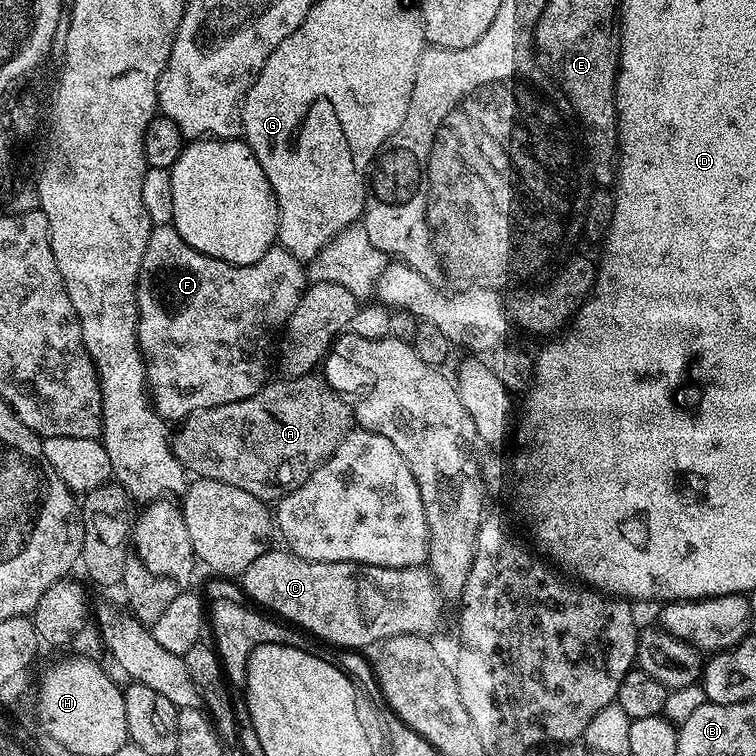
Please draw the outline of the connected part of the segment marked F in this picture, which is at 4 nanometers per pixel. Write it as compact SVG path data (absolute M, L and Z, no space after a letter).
M158 224L153 227L146 250L142 254L142 266L140 274L136 278L136 337L140 343L140 353L144 359L144 374L146 377L147 394L151 399L152 407L165 422L179 422L192 412L203 408L222 406L226 402L238 402L242 398L250 398L250 394L258 394L258 390L269 383L268 376L268 351L273 351L272 335L279 333L288 323L288 319L295 312L299 300L304 294L306 287L306 268L301 260L294 258L285 248L273 246L262 254L258 262L250 266L238 266L230 262L222 262L218 258L210 258L194 246L190 246L178 234L178 230L171 224Z

